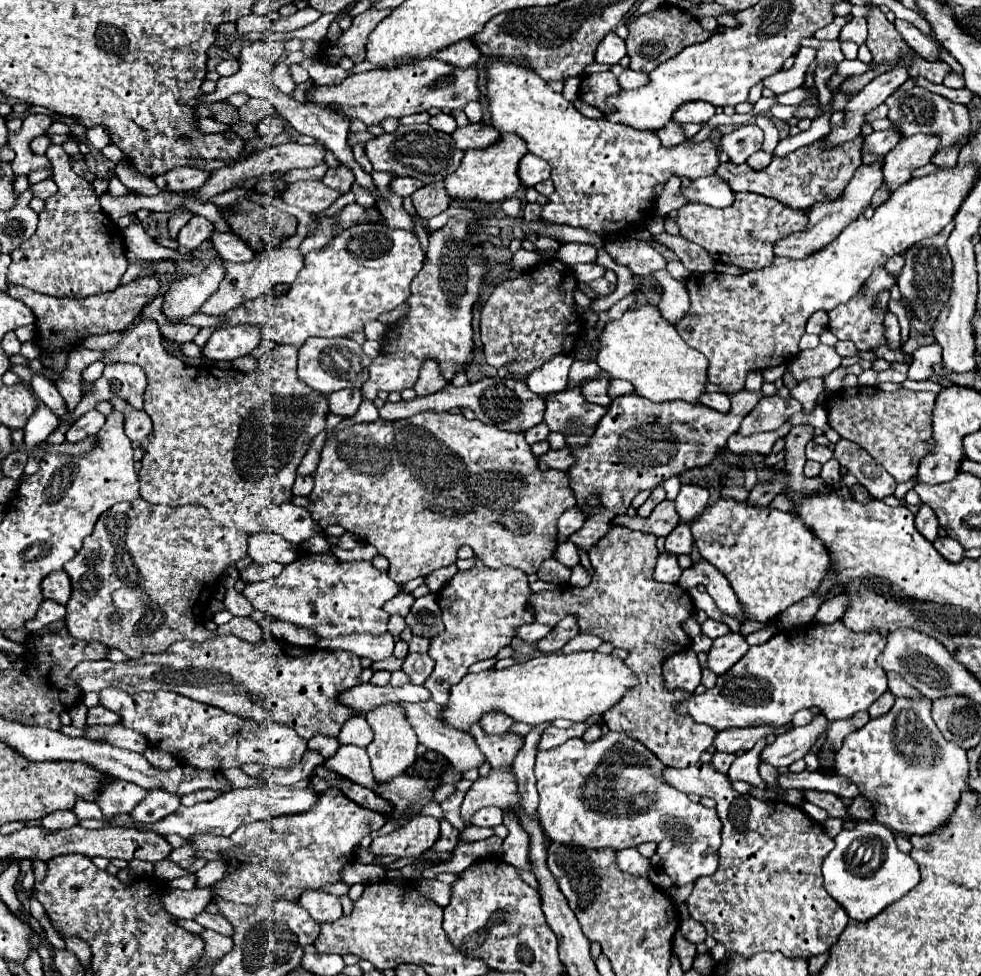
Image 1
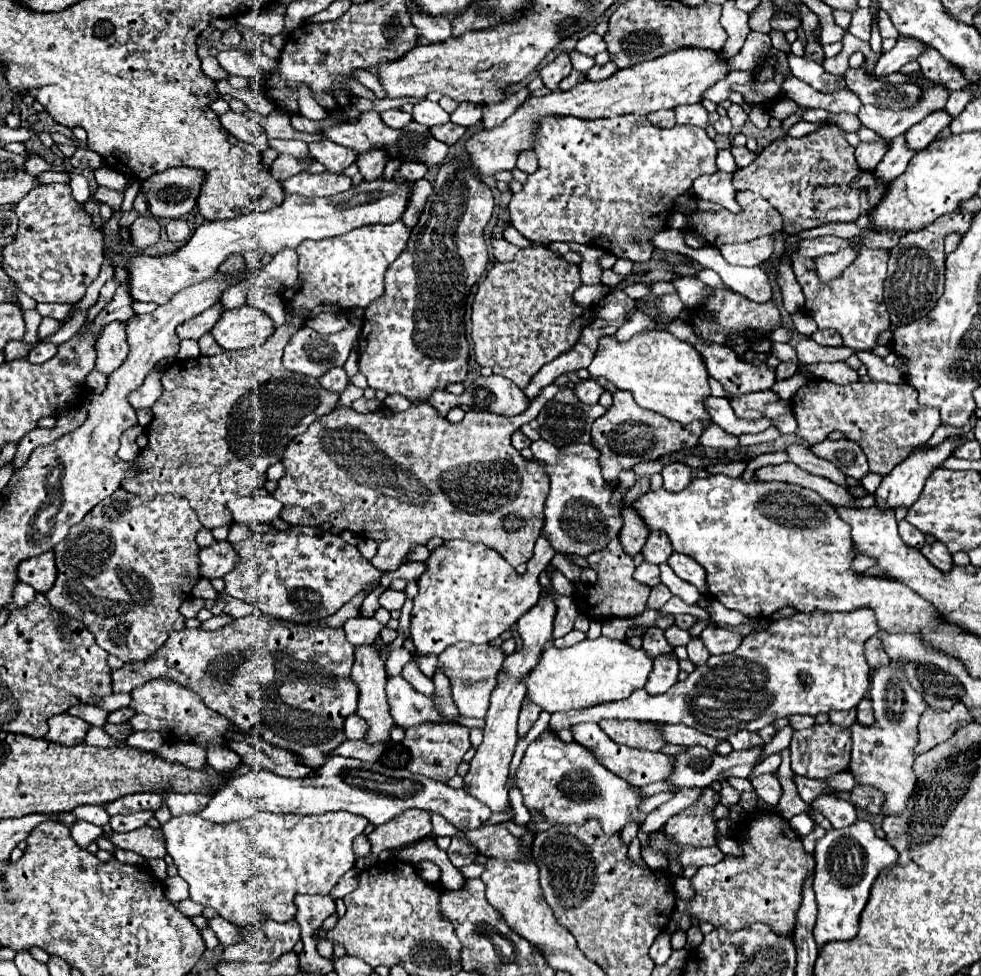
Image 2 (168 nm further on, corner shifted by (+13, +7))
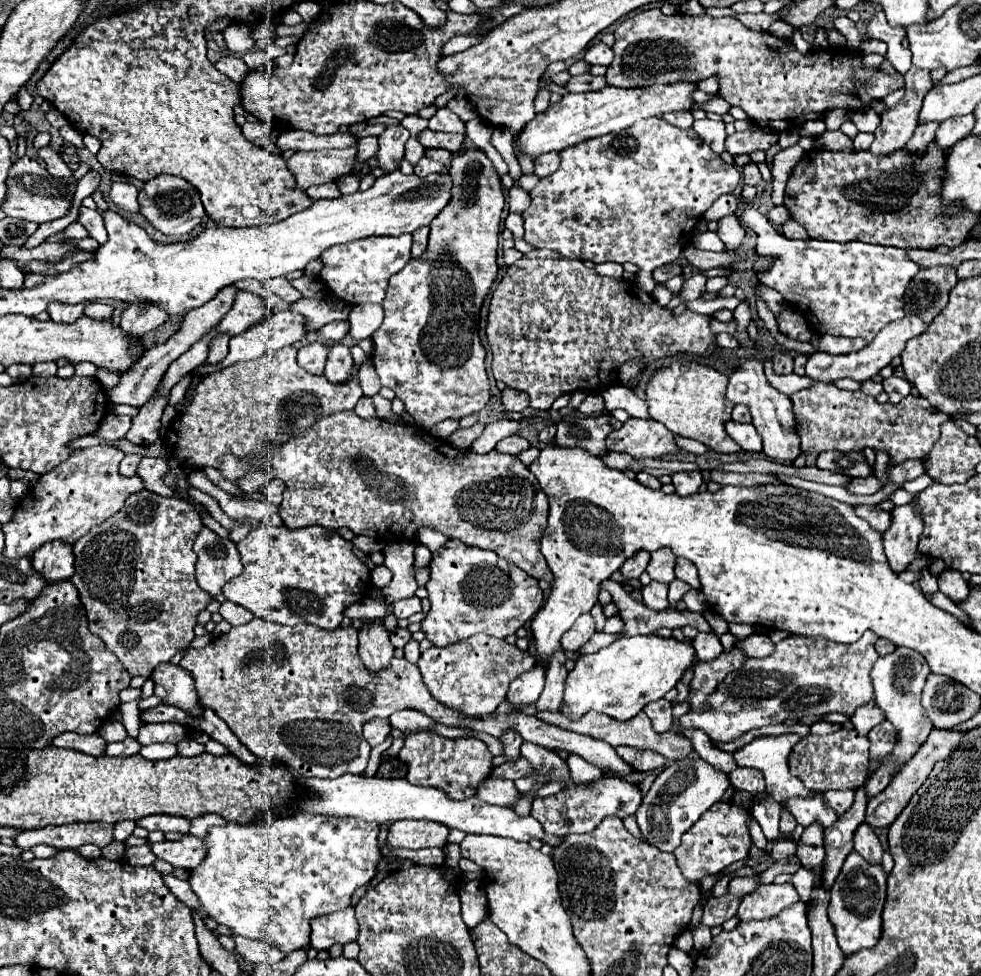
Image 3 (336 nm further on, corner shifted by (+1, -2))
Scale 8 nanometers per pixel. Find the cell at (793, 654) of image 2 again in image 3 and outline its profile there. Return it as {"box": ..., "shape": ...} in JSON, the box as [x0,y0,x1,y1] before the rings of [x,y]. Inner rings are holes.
{"box":[681,633,879,741],"shape":[[[863,633],[863,637],[851,645],[833,643],[825,637],[791,635],[777,643],[773,655],[765,659],[747,659],[741,669],[729,673],[717,687],[717,693],[709,697],[711,711],[685,713],[681,717],[683,729],[703,729],[713,741],[733,741],[749,729],[765,727],[771,723],[783,723],[785,719],[801,719],[805,715],[845,713],[851,717],[859,705],[873,699],[871,689],[871,665],[879,659],[875,651],[875,633]]]}

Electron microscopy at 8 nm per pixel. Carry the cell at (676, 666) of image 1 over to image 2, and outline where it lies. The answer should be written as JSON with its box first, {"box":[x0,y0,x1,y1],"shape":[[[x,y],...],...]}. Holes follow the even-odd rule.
{"box":[645,652,679,696],"shape":[[[675,652],[659,654],[653,658],[653,670],[647,678],[645,690],[651,696],[663,694],[663,692],[667,692],[667,688],[671,688],[677,682],[677,674],[679,674],[679,660],[677,660]]]}

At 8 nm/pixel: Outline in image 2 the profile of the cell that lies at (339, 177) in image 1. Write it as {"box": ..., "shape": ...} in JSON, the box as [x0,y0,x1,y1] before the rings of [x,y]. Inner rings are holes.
{"box":[309,140,357,174],"shape":[[[329,140],[311,142],[309,152],[331,174],[343,174],[343,170],[349,168],[357,160],[355,152],[351,152],[349,148],[343,148],[343,146],[335,144],[335,142],[329,142]]]}

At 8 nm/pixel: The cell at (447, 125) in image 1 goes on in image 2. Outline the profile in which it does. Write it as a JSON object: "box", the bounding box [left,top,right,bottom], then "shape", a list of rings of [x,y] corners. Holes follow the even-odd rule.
{"box":[413,100,449,126],"shape":[[[421,100],[419,104],[415,104],[413,108],[413,120],[423,124],[423,126],[437,126],[443,122],[449,122],[449,114],[437,104],[437,102],[429,102],[429,100]]]}

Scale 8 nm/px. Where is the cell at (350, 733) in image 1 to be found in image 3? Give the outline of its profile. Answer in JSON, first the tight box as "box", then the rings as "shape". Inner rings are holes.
{"box":[363,719,391,747],"shape":[[[371,719],[363,725],[363,737],[371,747],[381,745],[389,733],[391,733],[389,719]]]}

